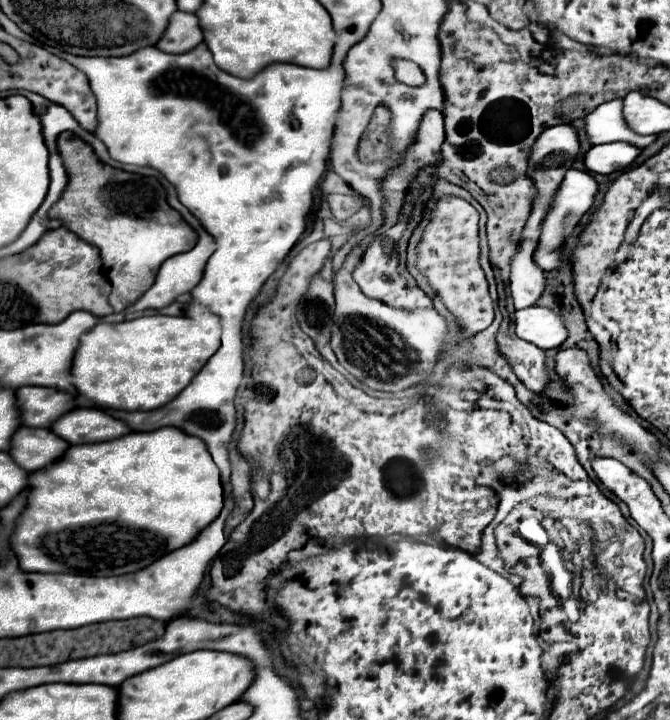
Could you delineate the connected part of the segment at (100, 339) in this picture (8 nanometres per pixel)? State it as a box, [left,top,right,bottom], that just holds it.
[71,314,221,410]

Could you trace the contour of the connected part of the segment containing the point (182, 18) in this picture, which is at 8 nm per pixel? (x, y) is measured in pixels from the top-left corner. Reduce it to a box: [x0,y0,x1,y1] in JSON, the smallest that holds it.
[155,10,203,54]

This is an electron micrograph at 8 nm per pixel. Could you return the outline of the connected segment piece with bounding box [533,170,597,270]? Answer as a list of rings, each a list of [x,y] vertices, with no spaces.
[[[567,170],[561,186],[553,194],[551,208],[549,208],[549,212],[543,218],[541,236],[539,236],[537,248],[533,252],[533,260],[535,260],[535,264],[539,268],[543,268],[543,270],[557,270],[559,268],[563,240],[571,236],[571,232],[579,224],[581,216],[593,206],[595,194],[597,194],[597,182],[593,180],[593,176],[589,172],[585,172],[585,170]]]

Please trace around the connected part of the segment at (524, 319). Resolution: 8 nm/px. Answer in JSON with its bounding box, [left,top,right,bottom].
[515,306,567,350]

